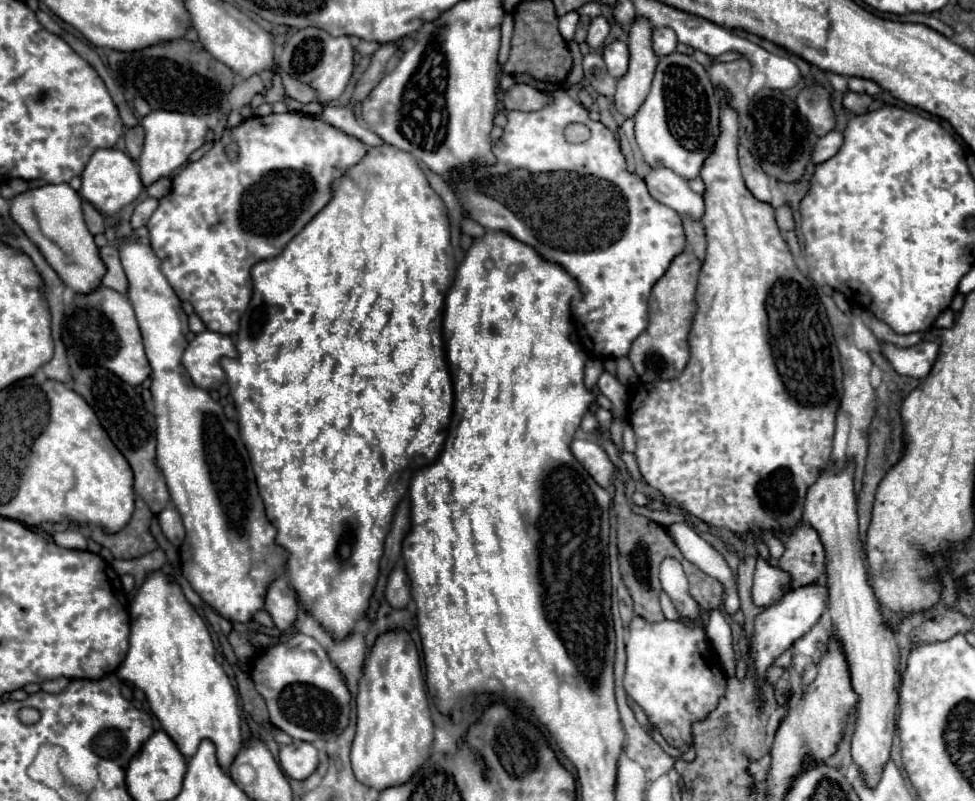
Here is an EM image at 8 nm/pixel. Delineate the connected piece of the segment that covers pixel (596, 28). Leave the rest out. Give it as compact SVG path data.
M603 15L595 17L591 21L589 33L587 33L587 45L591 47L591 51L597 51L603 45L603 41L605 41L607 35L609 35L609 21Z

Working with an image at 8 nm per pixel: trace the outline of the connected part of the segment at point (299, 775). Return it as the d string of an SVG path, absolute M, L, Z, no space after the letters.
M295 741L293 745L281 747L279 759L287 777L295 781L305 781L319 765L317 749L311 743L303 743L303 741Z

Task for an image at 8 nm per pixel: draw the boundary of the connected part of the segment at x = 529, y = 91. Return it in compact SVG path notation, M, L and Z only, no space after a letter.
M515 83L503 95L503 103L509 111L511 109L515 109L515 111L537 111L537 109L545 107L547 101L549 101L547 93L535 89L527 83Z

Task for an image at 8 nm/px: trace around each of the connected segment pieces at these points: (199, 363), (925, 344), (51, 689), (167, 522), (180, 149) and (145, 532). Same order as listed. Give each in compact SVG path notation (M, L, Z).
M203 331L185 349L183 365L197 387L213 391L219 389L225 379L219 365L221 357L237 357L231 337L215 331Z
M921 341L907 349L895 347L891 343L881 343L881 349L899 375L915 379L923 379L931 371L939 353L939 345L933 341Z
M59 677L59 679L51 679L51 681L43 681L41 689L47 693L61 693L67 687L69 679L67 677Z
M171 505L167 509L163 509L159 513L159 525L161 525L161 531L163 535L175 545L179 547L185 539L185 531L183 531L183 523L181 523L181 517L177 513L177 509Z
M153 111L147 117L143 117L141 125L145 129L145 145L139 157L139 175L145 187L149 187L161 177L171 177L173 171L185 165L189 155L205 143L207 125L205 119L197 115L183 115L175 111Z
M137 499L135 513L123 531L115 533L115 535L107 535L95 527L91 531L91 539L95 543L99 543L101 547L109 549L115 559L143 557L143 555L157 549L157 543L149 531L151 517L153 517L151 509L143 503L143 499Z

